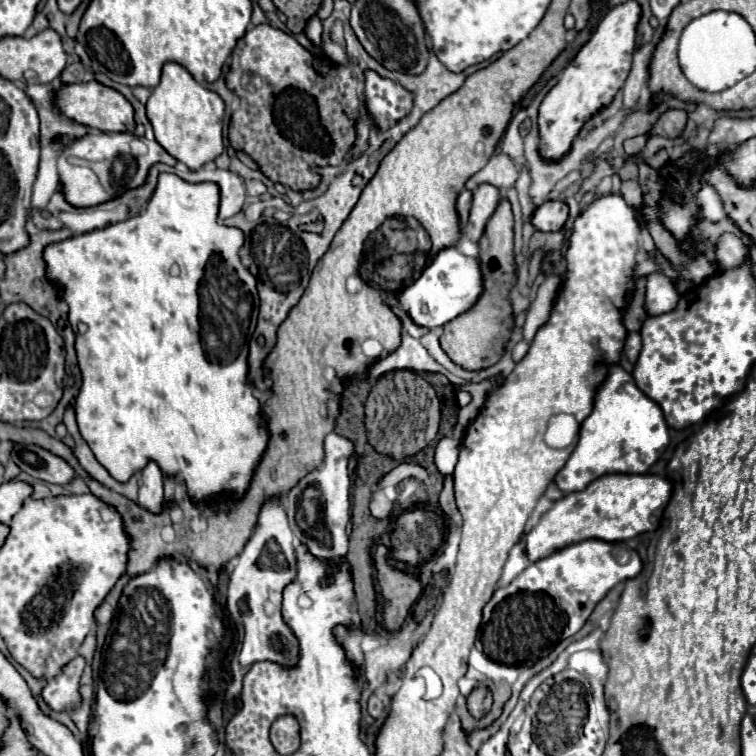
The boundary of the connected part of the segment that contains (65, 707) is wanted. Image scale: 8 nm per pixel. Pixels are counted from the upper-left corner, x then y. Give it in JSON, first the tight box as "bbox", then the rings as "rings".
{"bbox":[42,655,84,711],"rings":[[[76,655],[68,661],[60,673],[46,681],[42,689],[42,699],[52,711],[72,711],[80,707],[80,677],[84,671],[84,657]]]}

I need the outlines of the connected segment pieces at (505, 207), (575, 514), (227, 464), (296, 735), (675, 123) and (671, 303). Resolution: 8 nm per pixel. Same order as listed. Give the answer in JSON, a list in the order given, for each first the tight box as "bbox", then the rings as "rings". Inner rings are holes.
[{"bbox":[440,197,516,371],"rings":[[[502,197],[494,215],[490,217],[486,225],[484,235],[478,241],[478,247],[480,247],[478,263],[482,271],[484,291],[466,313],[458,315],[456,319],[452,319],[452,323],[446,323],[442,327],[442,335],[440,335],[442,349],[454,363],[470,371],[478,371],[488,365],[494,365],[502,357],[504,345],[514,327],[514,315],[508,303],[508,293],[512,285],[516,283],[516,265],[514,265],[514,253],[512,253],[512,245],[514,245],[512,227],[514,227],[514,221],[512,221],[510,201]]]},{"bbox":[522,475,670,563],"rings":[[[604,475],[592,481],[588,489],[558,499],[554,507],[542,515],[538,525],[524,533],[522,543],[526,545],[526,557],[534,563],[586,539],[624,543],[640,533],[656,529],[670,499],[670,491],[670,481],[658,475]]]},{"bbox":[44,173,268,503],"rings":[[[160,173],[158,185],[140,215],[50,243],[44,249],[46,279],[58,287],[58,299],[68,305],[68,321],[76,333],[82,387],[74,409],[84,441],[114,479],[128,481],[132,473],[140,471],[152,459],[164,473],[178,473],[186,483],[188,497],[196,503],[222,491],[240,495],[248,487],[252,471],[268,443],[260,403],[246,383],[248,346],[243,347],[233,362],[216,365],[206,361],[200,345],[198,283],[210,255],[220,253],[236,269],[242,289],[254,297],[252,308],[259,315],[257,281],[240,261],[244,233],[218,223],[218,207],[220,189],[216,183],[188,183],[178,175]],[[146,355],[166,355],[160,357],[164,365],[146,365]]]},{"bbox":[270,715,300,755],"rings":[[[282,715],[272,723],[270,741],[280,755],[290,755],[300,747],[300,725],[292,715]]]},{"bbox":[654,111,686,139],"rings":[[[666,111],[660,121],[654,127],[654,135],[666,137],[666,139],[676,139],[682,135],[686,127],[686,113],[684,111]]]},{"bbox":[644,273,680,317],"rings":[[[664,273],[646,275],[646,293],[644,293],[644,311],[650,317],[670,313],[678,307],[680,293],[676,285]]]}]

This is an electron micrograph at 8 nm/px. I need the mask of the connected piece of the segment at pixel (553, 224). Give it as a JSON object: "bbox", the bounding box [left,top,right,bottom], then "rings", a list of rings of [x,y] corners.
{"bbox":[530,205,568,233],"rings":[[[540,205],[530,217],[530,223],[534,229],[550,233],[550,231],[560,231],[568,219],[568,205]]]}

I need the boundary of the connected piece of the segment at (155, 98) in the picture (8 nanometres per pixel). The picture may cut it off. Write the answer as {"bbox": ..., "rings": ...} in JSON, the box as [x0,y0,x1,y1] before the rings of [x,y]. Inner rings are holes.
{"bbox":[146,65,224,169],"rings":[[[164,65],[160,83],[152,91],[146,109],[148,119],[154,127],[156,141],[190,169],[200,169],[204,163],[214,161],[222,153],[224,101],[218,93],[202,87],[182,65]]]}

